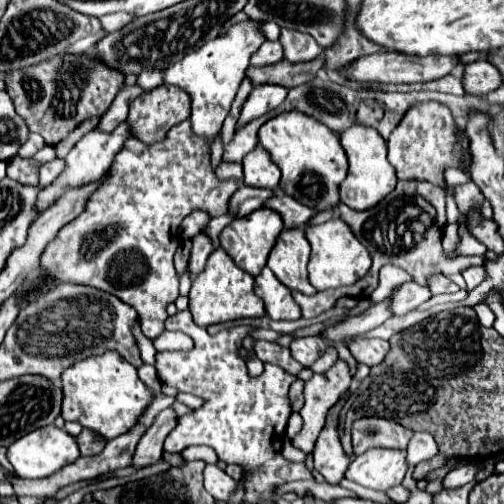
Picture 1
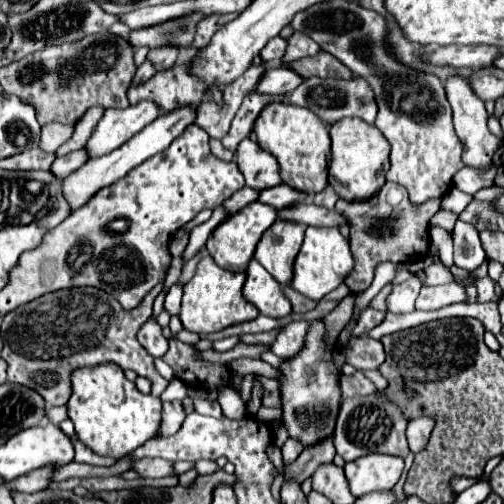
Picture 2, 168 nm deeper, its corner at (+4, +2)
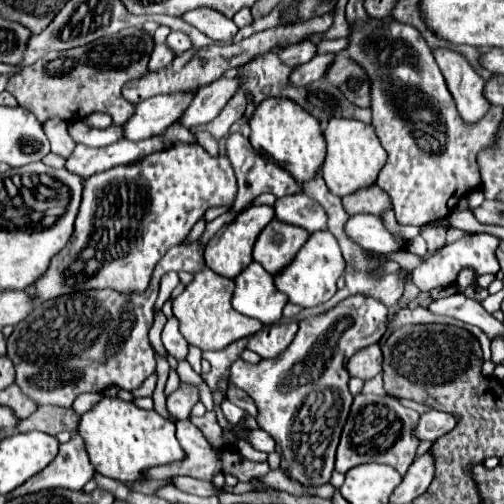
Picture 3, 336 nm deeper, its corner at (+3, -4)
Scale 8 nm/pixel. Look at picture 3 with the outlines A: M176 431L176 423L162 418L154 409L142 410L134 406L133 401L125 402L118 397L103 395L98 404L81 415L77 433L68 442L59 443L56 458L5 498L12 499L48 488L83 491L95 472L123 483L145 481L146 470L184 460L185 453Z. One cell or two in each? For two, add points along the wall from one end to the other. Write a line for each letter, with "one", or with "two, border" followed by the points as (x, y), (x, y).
A: two, border (76, 433), (84, 441), (89, 462), (95, 471)

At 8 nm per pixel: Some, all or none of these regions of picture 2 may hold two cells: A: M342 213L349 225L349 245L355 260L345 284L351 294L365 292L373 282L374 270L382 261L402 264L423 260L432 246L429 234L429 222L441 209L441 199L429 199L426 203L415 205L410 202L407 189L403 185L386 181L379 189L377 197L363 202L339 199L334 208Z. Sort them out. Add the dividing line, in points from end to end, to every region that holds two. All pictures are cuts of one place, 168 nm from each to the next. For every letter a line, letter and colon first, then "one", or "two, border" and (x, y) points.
A: one

